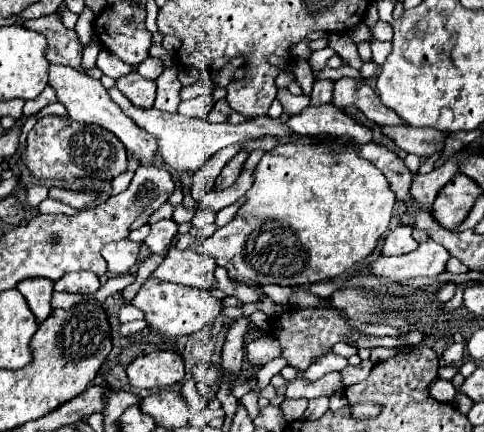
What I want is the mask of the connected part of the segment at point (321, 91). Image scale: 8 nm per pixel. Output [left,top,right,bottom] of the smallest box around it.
[310,79,332,105]

